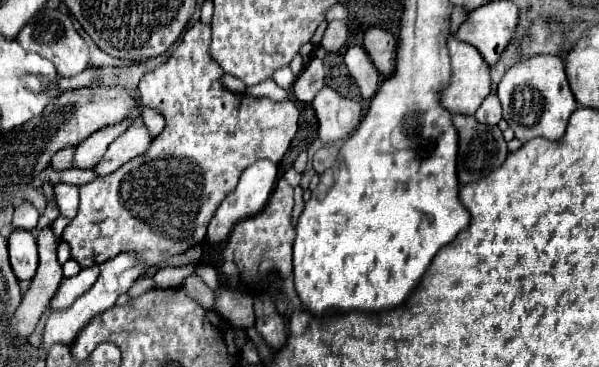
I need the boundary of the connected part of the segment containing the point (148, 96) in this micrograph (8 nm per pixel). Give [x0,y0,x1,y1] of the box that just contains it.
[62,23,298,269]

